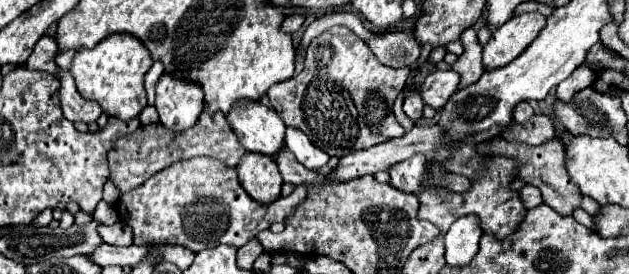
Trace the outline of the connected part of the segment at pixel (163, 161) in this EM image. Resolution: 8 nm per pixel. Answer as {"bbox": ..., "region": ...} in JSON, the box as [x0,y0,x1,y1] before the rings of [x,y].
{"bbox":[107,110,247,194],"region":[[[203,110],[197,124],[181,134],[165,130],[161,124],[141,126],[133,134],[117,138],[117,142],[111,146],[107,158],[109,158],[109,168],[111,168],[111,180],[117,184],[121,194],[125,194],[125,192],[133,190],[135,186],[141,186],[141,182],[151,178],[155,172],[165,170],[173,162],[189,160],[195,156],[211,156],[211,158],[225,162],[227,166],[237,166],[245,152],[247,150],[241,146],[241,142],[233,134],[227,118],[219,112],[215,116],[211,116],[207,110]]]}

